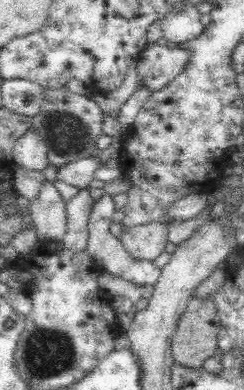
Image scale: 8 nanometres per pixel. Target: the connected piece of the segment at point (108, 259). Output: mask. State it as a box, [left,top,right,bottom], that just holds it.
[86,201,161,286]

